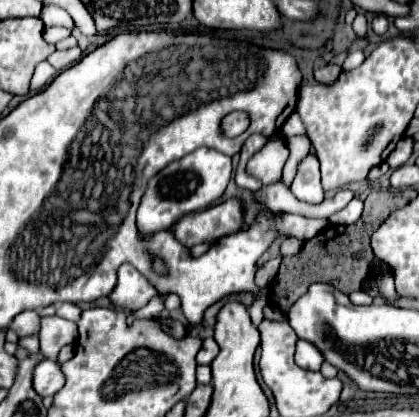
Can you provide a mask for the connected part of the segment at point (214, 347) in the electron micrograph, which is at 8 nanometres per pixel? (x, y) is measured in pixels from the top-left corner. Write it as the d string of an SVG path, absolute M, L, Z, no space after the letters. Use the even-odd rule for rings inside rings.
M208 337L208 339L204 339L202 349L196 355L196 361L198 361L198 365L210 365L216 359L216 355L218 355L218 343L214 341L214 337Z

